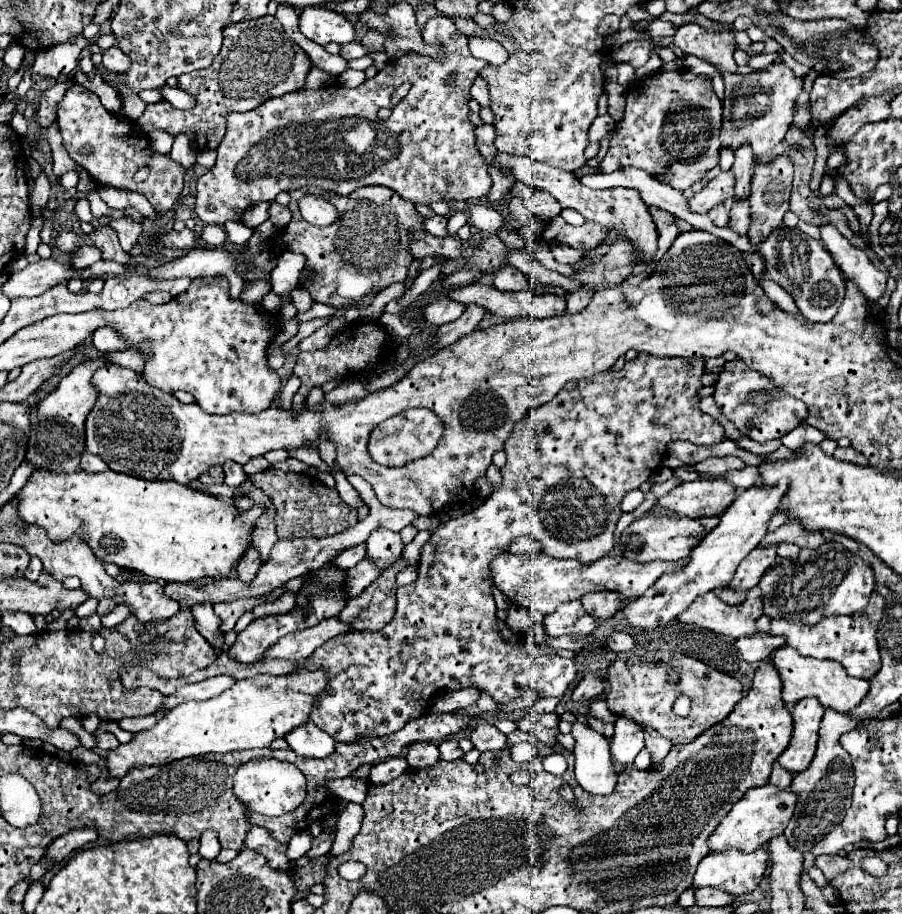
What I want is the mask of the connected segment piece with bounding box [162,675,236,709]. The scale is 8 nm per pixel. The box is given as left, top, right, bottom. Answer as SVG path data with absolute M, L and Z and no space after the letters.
M218 675L218 677L206 679L206 681L200 681L200 683L194 683L194 685L184 685L174 695L166 697L162 709L172 709L172 707L176 707L176 705L180 705L182 701L188 701L188 699L198 699L198 701L212 699L212 697L224 693L226 689L230 689L234 683L236 683L236 679L232 675Z

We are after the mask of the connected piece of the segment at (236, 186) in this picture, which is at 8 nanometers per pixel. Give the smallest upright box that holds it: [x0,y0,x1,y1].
[196,17,492,225]

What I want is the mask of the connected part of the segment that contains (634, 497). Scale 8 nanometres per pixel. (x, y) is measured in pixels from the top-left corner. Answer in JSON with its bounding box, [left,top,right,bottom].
[622,489,644,511]

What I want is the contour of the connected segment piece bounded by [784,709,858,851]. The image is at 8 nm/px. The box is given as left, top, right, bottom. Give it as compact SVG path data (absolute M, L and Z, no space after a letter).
M826 709L820 723L820 739L818 739L816 755L808 765L808 769L796 773L792 779L790 791L798 797L798 801L784 835L790 841L790 845L798 847L800 851L810 851L816 841L828 835L844 819L844 813L850 805L852 787L854 787L854 773L852 773L850 755L842 749L838 739L842 733L852 731L856 725L858 721L848 717L846 713L836 713L834 709Z

